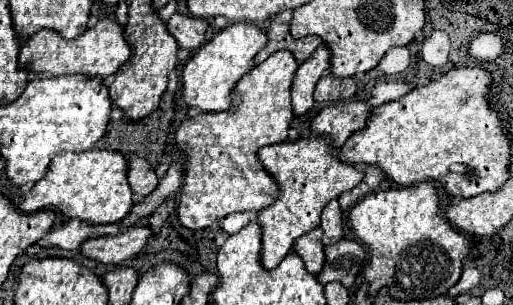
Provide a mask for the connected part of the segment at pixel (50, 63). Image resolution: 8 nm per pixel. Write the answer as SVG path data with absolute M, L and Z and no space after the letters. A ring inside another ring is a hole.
M113 17L101 19L95 27L87 29L83 35L75 39L65 39L59 35L59 31L47 29L47 31L37 31L31 35L27 41L23 41L21 53L19 53L19 65L21 67L31 67L33 73L39 77L59 77L67 73L85 73L85 75L99 75L99 77L109 77L113 75L121 65L127 63L131 57L131 47L127 45L123 37L125 29L123 25L117 23Z

